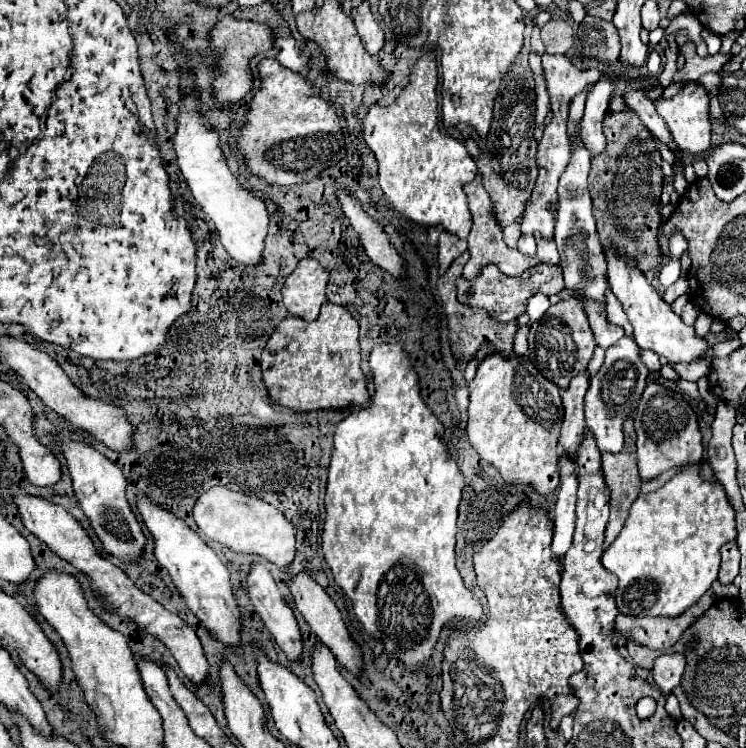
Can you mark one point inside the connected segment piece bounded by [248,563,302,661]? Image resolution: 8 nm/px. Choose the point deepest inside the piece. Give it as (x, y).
(277, 616)

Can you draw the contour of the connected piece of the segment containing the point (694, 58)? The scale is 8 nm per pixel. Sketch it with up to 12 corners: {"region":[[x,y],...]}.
{"region":[[684,43],[684,67],[676,79],[696,81],[704,73],[720,73],[730,55],[700,57]]}

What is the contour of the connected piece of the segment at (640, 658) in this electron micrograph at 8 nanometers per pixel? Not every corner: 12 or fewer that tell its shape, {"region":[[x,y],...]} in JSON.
{"region":[[626,645],[634,665],[652,667],[652,659],[658,657],[658,651],[634,645]]}

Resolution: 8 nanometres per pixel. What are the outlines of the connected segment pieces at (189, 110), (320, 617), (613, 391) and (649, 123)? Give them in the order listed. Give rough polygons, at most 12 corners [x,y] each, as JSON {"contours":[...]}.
{"contours":[[[192,81],[178,167],[232,259],[262,261],[268,213],[230,173]],[[308,575],[290,577],[296,609],[338,663],[360,673],[362,653],[338,607]],[[634,339],[606,351],[584,397],[600,453],[620,453],[648,369]],[[626,89],[624,101],[664,145],[676,151],[654,101],[640,89]]]}

